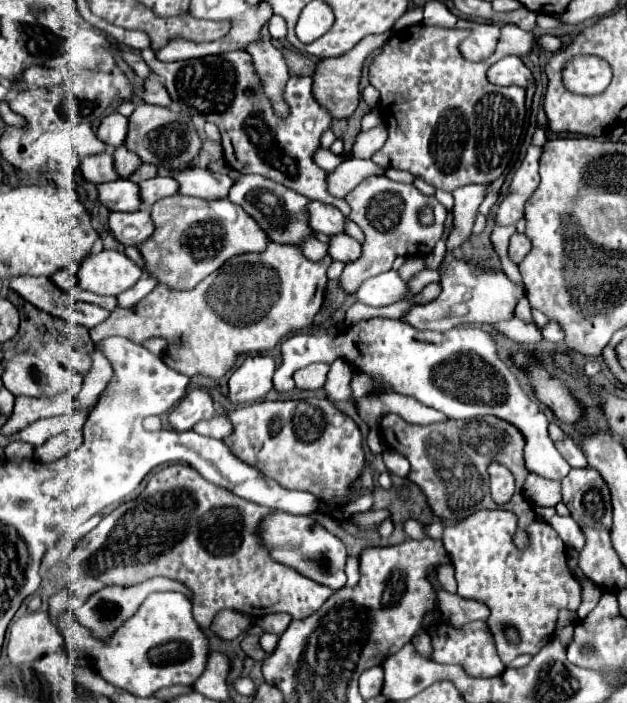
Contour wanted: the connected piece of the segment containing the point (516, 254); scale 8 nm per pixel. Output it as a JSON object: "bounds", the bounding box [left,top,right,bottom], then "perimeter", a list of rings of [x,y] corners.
{"bounds":[508,233,530,263],"perimeter":[[[514,233],[510,237],[510,249],[508,249],[508,253],[510,253],[510,259],[514,263],[520,263],[530,253],[530,239],[524,233]]]}

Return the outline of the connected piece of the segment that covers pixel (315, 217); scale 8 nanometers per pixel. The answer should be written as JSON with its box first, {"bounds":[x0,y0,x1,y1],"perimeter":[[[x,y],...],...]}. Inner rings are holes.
{"bounds":[306,201,344,235],"perimeter":[[[310,201],[306,205],[306,211],[308,211],[308,225],[312,227],[312,231],[320,231],[326,235],[344,231],[344,215],[334,205]]]}

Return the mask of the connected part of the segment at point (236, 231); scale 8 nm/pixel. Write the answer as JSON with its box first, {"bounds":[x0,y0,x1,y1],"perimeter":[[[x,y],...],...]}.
{"bounds":[138,195,266,289],"perimeter":[[[172,195],[152,207],[154,235],[138,247],[144,259],[144,273],[158,285],[170,289],[194,289],[204,277],[214,273],[226,259],[242,253],[260,253],[266,249],[266,231],[230,199],[206,201],[198,197]]]}

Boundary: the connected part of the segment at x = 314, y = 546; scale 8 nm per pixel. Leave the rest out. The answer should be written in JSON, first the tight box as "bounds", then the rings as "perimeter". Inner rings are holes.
{"bounds":[256,511,346,591],"perimeter":[[[280,511],[270,513],[260,521],[256,533],[258,533],[260,545],[270,553],[270,557],[276,563],[282,563],[286,567],[294,567],[300,575],[306,575],[308,579],[314,579],[316,583],[322,583],[322,585],[330,587],[332,591],[346,585],[344,543],[338,537],[334,537],[332,533],[328,533],[322,525],[318,525],[312,517],[286,515]]]}

